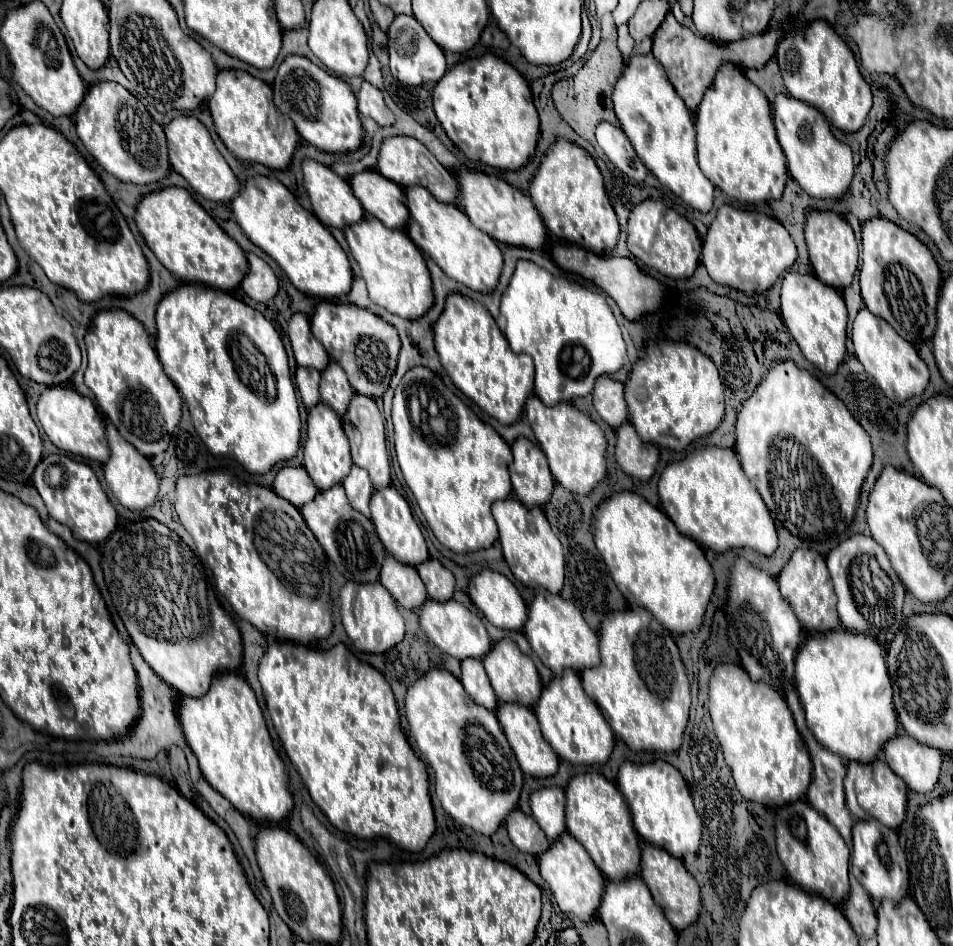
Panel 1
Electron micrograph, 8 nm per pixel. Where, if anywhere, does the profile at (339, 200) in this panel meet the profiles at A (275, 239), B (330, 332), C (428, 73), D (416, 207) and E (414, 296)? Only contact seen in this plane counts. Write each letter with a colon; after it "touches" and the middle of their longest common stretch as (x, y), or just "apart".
A: touches (319, 219)
B: apart
C: apart
D: apart
E: touches (355, 222)

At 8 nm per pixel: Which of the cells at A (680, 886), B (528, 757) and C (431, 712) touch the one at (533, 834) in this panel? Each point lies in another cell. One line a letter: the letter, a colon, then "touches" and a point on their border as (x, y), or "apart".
A: apart
B: apart
C: touches (507, 814)

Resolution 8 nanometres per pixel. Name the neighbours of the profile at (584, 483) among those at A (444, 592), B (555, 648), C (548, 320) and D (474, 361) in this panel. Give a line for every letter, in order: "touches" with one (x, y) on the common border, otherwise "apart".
A: apart
B: apart
C: touches (548, 404)
D: touches (524, 405)

